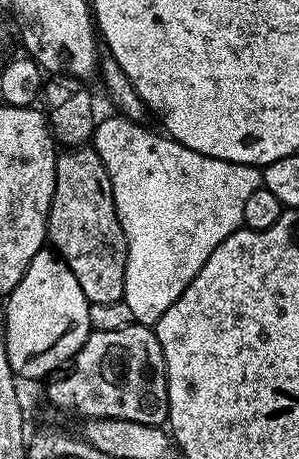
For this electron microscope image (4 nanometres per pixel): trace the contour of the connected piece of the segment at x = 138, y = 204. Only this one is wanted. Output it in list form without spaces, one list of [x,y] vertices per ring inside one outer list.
[[[121,116],[113,117],[104,119],[101,117],[95,123],[90,146],[102,160],[102,164],[106,168],[106,176],[110,176],[114,208],[116,209],[118,220],[122,224],[122,232],[128,241],[126,280],[124,281],[124,297],[122,301],[126,304],[126,308],[130,308],[130,316],[133,323],[155,327],[156,321],[162,316],[162,312],[166,312],[166,308],[170,308],[170,304],[174,304],[174,300],[178,300],[178,296],[182,296],[182,292],[190,284],[190,280],[194,280],[194,276],[198,276],[200,263],[210,260],[210,252],[214,252],[214,248],[218,248],[218,244],[222,244],[222,240],[226,240],[229,234],[233,234],[236,229],[243,227],[242,211],[246,205],[246,199],[254,191],[261,189],[262,170],[259,166],[247,166],[246,164],[238,164],[228,160],[218,160],[212,156],[206,156],[202,152],[194,152],[190,148],[183,146],[182,143],[169,138],[167,133],[159,132],[160,134],[155,134],[154,131],[147,130],[147,125],[132,122],[128,118]]]

